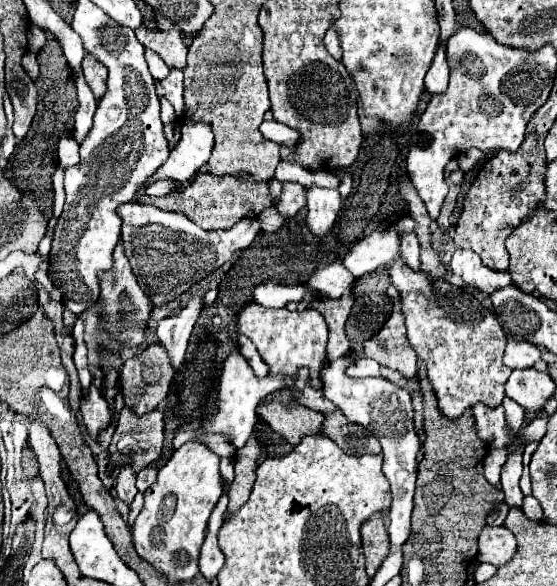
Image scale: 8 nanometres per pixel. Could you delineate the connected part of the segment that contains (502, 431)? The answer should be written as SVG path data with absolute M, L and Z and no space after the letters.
M475 403L473 413L475 413L475 423L477 423L477 433L483 441L487 441L491 447L505 447L511 443L503 407L491 409L485 403Z

